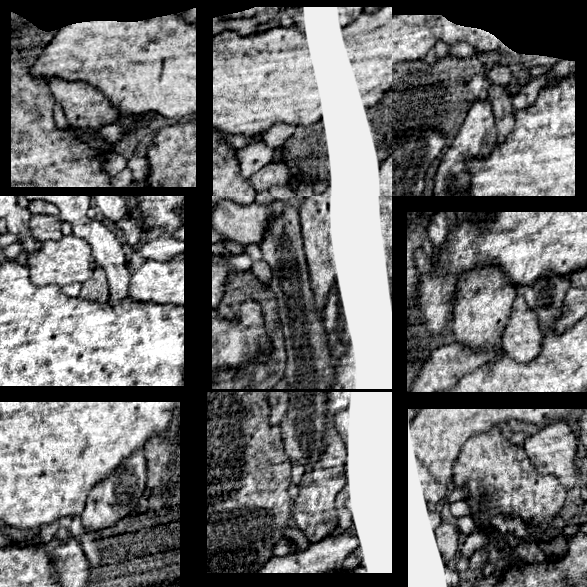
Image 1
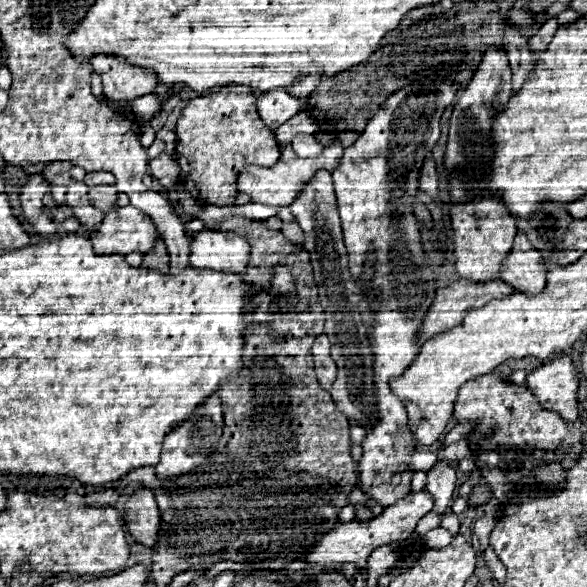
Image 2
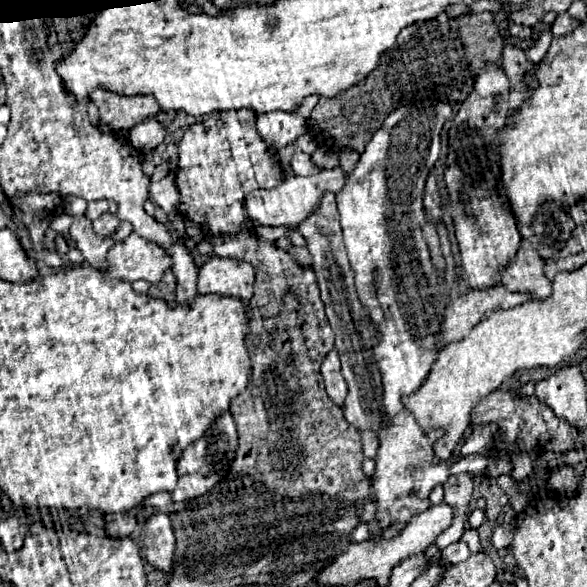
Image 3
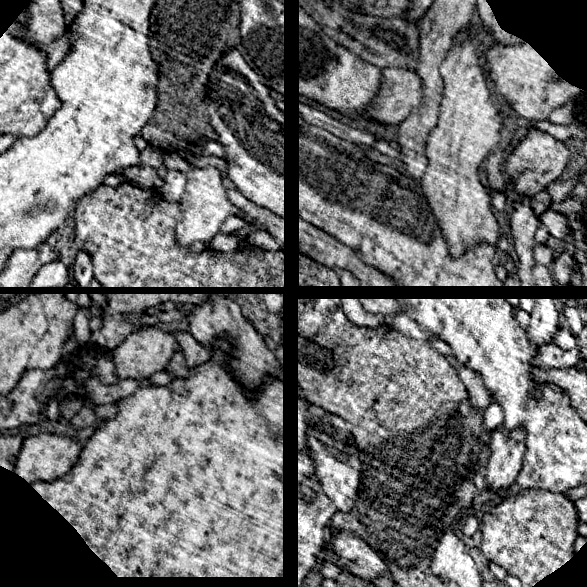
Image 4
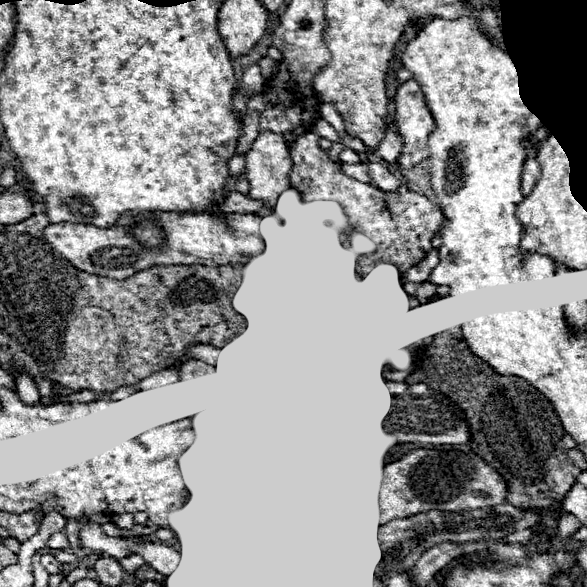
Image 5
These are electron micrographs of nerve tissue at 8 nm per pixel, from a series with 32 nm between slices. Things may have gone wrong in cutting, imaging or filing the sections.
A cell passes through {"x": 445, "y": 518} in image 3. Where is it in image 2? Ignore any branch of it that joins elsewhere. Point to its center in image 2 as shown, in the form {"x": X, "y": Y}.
{"x": 352, "y": 542}

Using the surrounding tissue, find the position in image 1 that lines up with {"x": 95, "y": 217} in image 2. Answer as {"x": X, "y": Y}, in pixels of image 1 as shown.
{"x": 36, "y": 246}

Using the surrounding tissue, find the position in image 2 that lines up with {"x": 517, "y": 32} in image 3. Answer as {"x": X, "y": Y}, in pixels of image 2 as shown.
{"x": 522, "y": 22}

